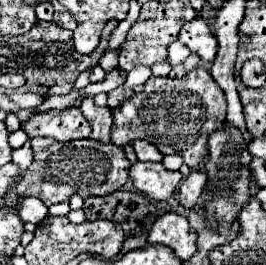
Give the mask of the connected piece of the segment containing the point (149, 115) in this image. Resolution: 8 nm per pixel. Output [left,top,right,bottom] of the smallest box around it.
[112,66,226,168]

